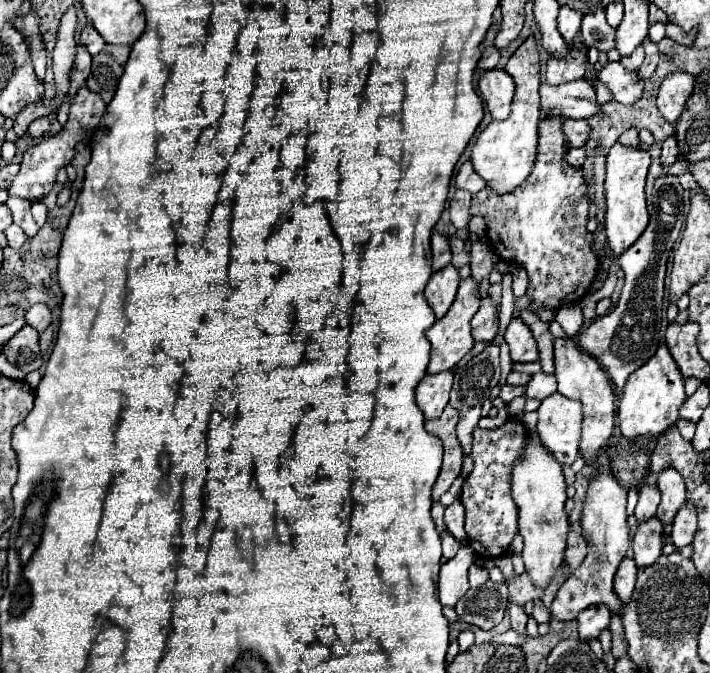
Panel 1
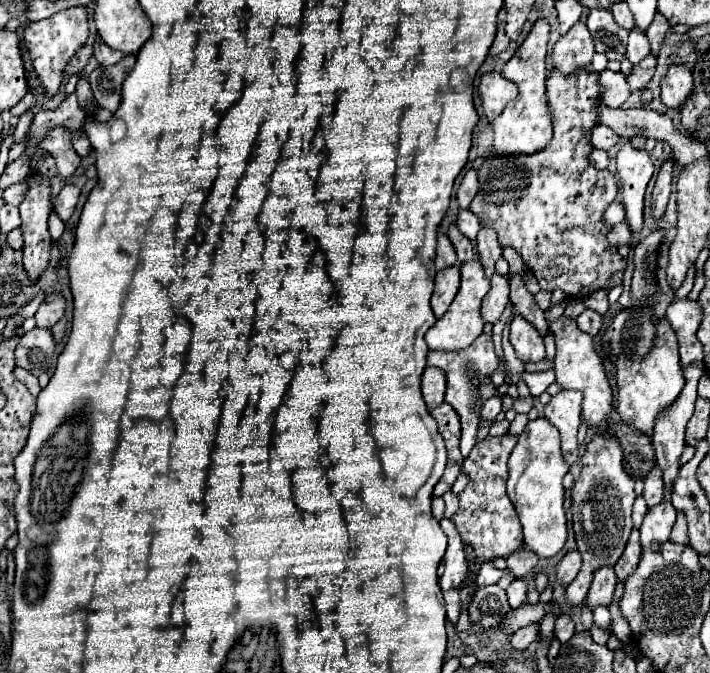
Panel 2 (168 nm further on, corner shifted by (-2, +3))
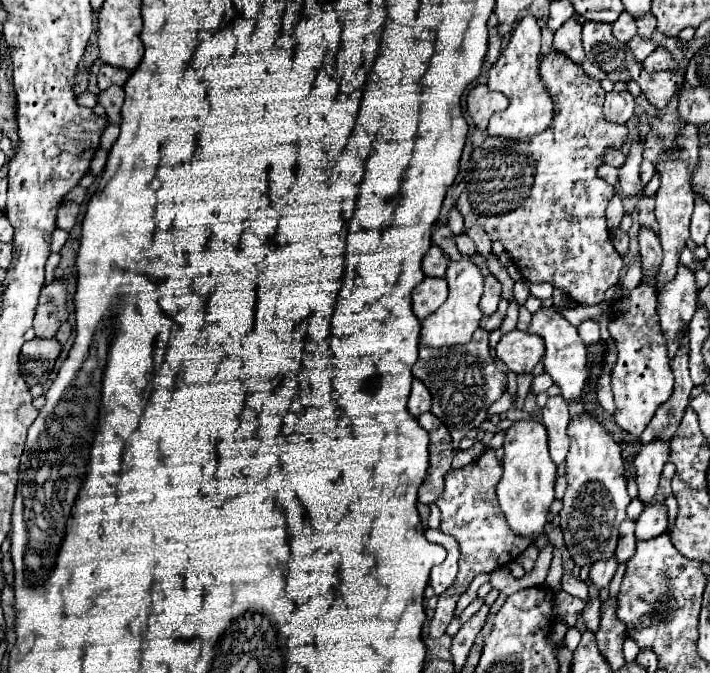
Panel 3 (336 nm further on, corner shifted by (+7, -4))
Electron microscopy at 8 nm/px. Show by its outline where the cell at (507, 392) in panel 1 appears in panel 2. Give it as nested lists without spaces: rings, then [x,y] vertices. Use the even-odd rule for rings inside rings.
[[[493,396],[493,398],[489,398],[489,400],[485,400],[483,402],[483,408],[481,408],[481,418],[485,418],[485,420],[489,420],[489,422],[493,422],[495,420],[495,416],[499,414],[503,410],[503,400],[501,400],[501,396]]]

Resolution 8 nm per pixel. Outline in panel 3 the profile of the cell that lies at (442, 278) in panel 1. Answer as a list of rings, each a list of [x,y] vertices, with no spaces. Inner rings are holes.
[[[424,277],[420,285],[412,291],[412,309],[414,315],[424,321],[428,315],[432,315],[448,297],[448,283],[444,279]]]

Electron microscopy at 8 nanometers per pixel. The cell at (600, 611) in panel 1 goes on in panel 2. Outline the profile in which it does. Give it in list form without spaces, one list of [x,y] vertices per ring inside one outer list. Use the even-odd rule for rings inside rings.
[[[601,568],[599,572],[595,572],[595,580],[587,594],[587,606],[591,610],[597,606],[609,606],[613,600],[615,584],[617,584],[617,576],[613,568]]]

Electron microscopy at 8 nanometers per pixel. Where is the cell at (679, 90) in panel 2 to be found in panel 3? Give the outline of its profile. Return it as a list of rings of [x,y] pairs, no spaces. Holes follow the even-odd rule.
[[[626,49],[626,59],[624,59],[624,63],[626,63],[626,69],[630,71],[632,79],[634,79],[634,81],[640,85],[640,89],[644,91],[646,99],[648,99],[654,107],[658,107],[658,109],[662,109],[662,107],[678,93],[678,89],[680,89],[682,83],[684,83],[684,77],[680,77],[680,75],[674,73],[674,71],[662,71],[662,73],[648,73],[648,71],[644,71],[642,63],[636,61],[636,59],[632,57],[632,51],[628,51],[628,49]]]

